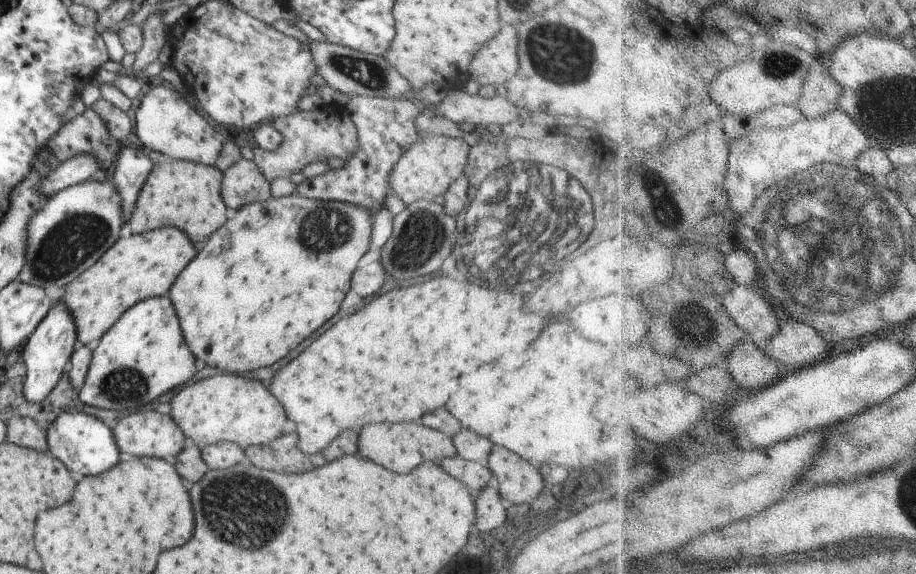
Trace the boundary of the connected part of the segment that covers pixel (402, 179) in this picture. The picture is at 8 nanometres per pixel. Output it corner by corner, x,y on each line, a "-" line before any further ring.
424,135
418,138
392,167
389,174
391,192
396,194
405,206
424,199
432,201
436,196
444,194
448,187
463,175
468,150
468,143
463,138
446,135

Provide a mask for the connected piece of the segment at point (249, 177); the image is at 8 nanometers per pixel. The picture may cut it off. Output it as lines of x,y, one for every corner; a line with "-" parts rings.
240,158
223,172
221,195
233,213
244,205
268,200
270,181
253,160

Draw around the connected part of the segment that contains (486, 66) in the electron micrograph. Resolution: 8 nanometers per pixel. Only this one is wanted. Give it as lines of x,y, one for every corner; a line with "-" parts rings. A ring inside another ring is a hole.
504,26
492,40
484,44
474,55
474,60
471,60
469,66
470,79
477,80
481,86
484,84
504,86
519,69
518,38
516,36
518,36
516,26

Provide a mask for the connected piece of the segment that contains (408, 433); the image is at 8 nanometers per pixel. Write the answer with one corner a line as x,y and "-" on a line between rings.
370,424
368,428
362,428
358,436
358,452
376,464
398,472
398,474
408,474
422,462
436,462
440,464
442,458
456,456
456,448
448,436
444,436
438,430
426,428
422,424

